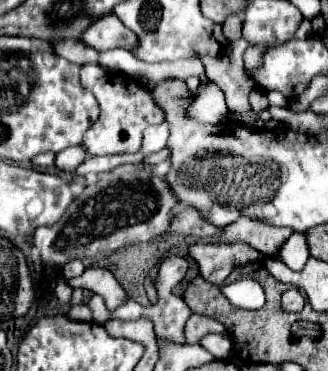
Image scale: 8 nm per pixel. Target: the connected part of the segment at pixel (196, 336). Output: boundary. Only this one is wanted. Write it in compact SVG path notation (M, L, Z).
M192 314L186 322L184 338L186 338L186 344L198 344L202 340L202 336L212 334L212 332L226 332L226 326L208 318L208 316Z

